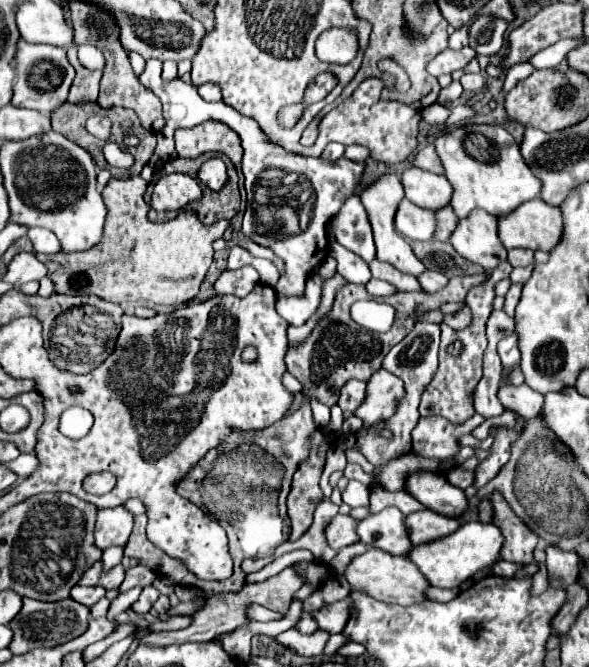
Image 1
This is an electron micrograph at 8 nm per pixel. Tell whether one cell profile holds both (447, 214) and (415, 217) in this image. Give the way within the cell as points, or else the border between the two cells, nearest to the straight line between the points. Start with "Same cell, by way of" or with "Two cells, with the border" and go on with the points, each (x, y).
Two cells, with the border (434, 242), (434, 235), (436, 229), (438, 229), (438, 220), (436, 219), (435, 211)

